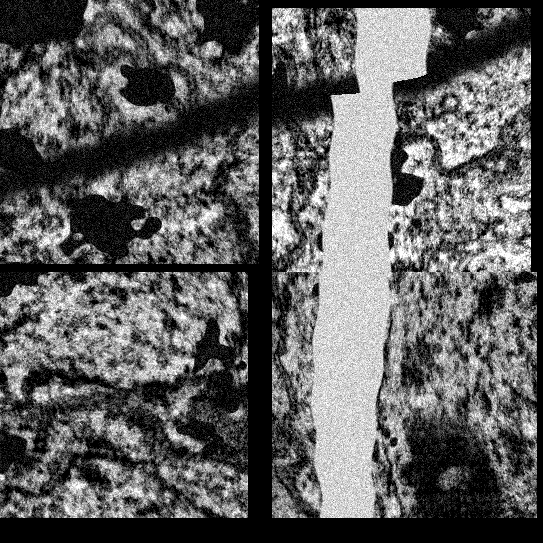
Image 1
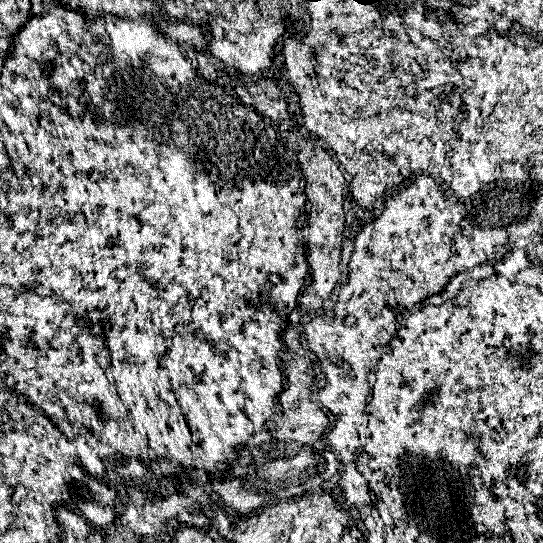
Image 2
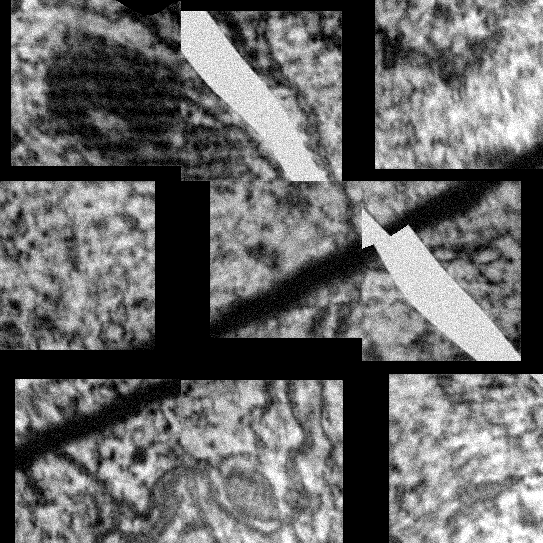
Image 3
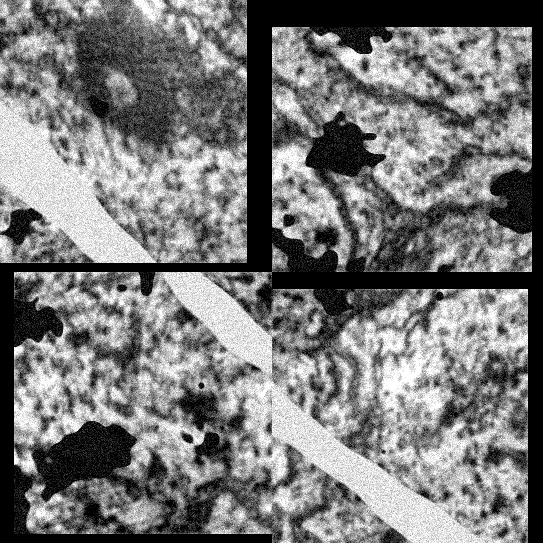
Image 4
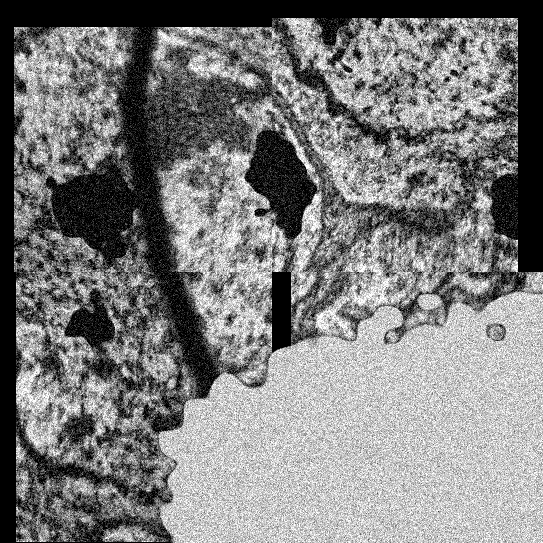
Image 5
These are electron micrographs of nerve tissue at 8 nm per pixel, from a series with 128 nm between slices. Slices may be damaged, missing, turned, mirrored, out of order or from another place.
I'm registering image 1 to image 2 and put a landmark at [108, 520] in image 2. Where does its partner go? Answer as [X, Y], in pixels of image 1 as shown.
[37, 458]

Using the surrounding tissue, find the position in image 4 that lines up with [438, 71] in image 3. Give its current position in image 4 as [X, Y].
[425, 92]

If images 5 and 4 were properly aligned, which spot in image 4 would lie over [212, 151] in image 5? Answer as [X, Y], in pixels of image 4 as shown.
[198, 126]

